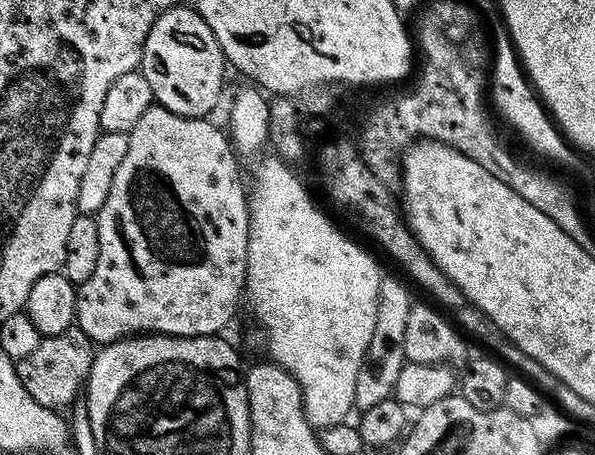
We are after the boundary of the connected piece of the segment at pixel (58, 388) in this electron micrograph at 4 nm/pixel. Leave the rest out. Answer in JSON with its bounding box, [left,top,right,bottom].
[18,329,94,411]

